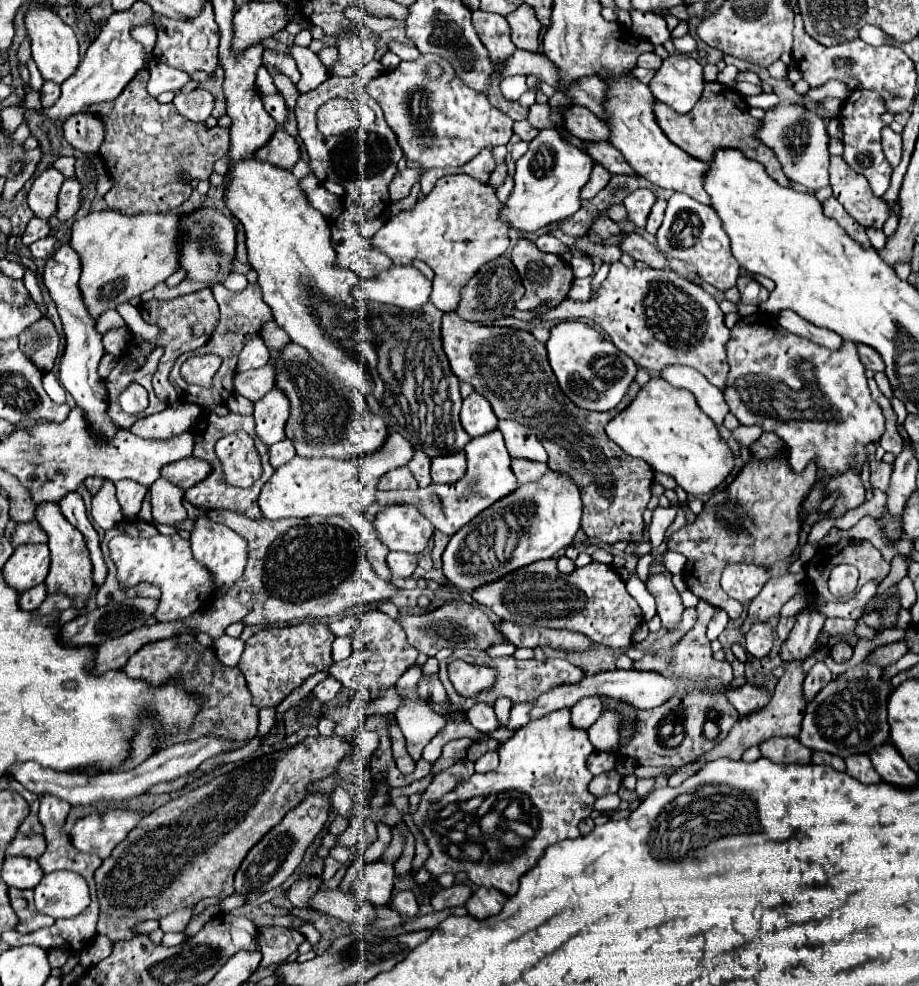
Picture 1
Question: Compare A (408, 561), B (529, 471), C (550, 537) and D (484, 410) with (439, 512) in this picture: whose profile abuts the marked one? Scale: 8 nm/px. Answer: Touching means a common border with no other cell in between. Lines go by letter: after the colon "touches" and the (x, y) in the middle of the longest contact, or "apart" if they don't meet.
A: apart
B: touches (514, 473)
C: touches (504, 497)
D: touches (484, 434)

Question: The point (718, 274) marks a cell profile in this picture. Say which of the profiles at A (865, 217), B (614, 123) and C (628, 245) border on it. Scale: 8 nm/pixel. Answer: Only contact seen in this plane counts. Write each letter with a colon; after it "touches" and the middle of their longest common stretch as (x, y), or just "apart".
A: apart
B: touches (693, 198)
C: touches (662, 252)

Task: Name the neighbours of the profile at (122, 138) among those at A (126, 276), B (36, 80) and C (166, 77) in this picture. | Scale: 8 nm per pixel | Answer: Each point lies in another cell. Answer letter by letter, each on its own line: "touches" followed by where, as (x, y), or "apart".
A: touches (138, 213)
B: apart
C: touches (148, 91)

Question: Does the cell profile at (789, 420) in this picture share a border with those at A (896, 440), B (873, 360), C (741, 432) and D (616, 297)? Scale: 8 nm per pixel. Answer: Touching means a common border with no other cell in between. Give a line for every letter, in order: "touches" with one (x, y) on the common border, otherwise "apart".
A: touches (883, 415)
B: touches (859, 357)
C: touches (753, 425)
D: touches (727, 361)

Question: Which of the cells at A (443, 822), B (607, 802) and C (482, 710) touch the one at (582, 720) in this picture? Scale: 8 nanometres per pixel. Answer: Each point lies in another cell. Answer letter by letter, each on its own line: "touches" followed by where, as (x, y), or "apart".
A: touches (572, 725)
B: apart
C: apart

